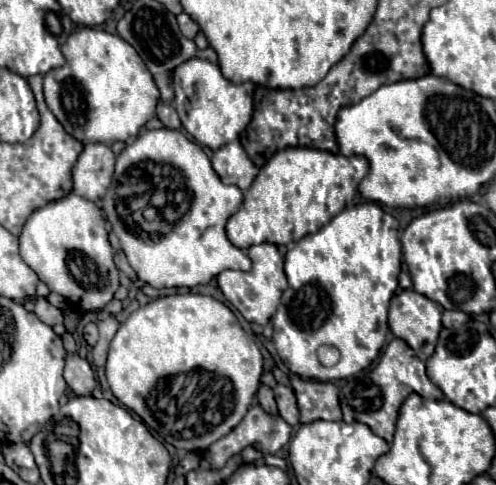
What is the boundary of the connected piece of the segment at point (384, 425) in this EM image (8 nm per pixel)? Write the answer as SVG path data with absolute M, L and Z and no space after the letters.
M395 338L389 342L389 346L385 348L385 352L379 358L379 364L373 370L361 372L361 374L349 378L345 382L345 386L341 388L339 400L341 400L341 408L343 408L343 418L347 420L347 406L349 406L353 412L353 420L367 424L377 436L391 442L399 406L411 392L416 392L423 398L431 398L431 400L443 399L443 392L427 376L425 362L415 355L405 340Z

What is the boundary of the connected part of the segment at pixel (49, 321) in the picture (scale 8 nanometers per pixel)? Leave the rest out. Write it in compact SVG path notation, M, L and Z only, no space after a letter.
M37 298L33 312L35 312L37 318L39 318L41 322L45 322L47 326L55 326L55 324L61 324L61 322L63 322L61 310L55 308L55 306L51 306L51 304L47 302L47 298Z

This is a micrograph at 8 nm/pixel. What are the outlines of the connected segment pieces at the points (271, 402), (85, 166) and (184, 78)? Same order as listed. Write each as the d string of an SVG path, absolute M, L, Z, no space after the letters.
M261 384L259 386L259 392L257 392L257 400L259 404L263 406L263 410L269 410L271 414L277 412L277 406L275 406L275 398L273 398L273 390L267 386L267 384Z
M89 144L73 168L73 194L95 202L111 186L115 154L105 144Z
M201 58L183 62L173 72L173 106L185 126L185 131L202 147L217 150L237 140L252 119L253 95L256 86L251 82L233 84L219 72L217 64Z

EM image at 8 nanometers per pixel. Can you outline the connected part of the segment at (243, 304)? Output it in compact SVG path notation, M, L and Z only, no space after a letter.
M263 242L257 246L251 246L247 250L247 256L253 260L253 268L249 272L241 272L241 270L223 270L217 276L217 284L223 292L223 296L227 298L227 302L243 314L243 318L247 322L257 322L261 326L265 326L271 316L277 310L277 304L281 300L281 294L287 288L287 278L283 272L283 256L279 254L275 244Z

